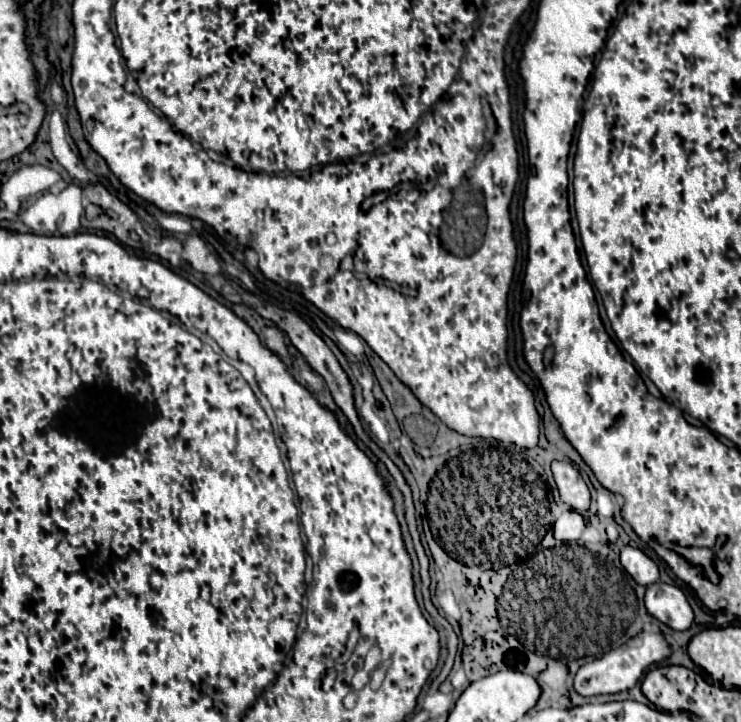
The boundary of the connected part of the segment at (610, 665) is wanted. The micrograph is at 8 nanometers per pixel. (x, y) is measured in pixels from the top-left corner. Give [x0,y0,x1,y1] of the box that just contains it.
[573,631,671,697]

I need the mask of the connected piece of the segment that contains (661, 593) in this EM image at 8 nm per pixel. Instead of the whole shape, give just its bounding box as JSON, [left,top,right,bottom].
[645,583,693,631]

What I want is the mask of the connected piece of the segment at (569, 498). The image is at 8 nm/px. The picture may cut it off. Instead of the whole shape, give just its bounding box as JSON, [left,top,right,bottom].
[551,461,591,513]

